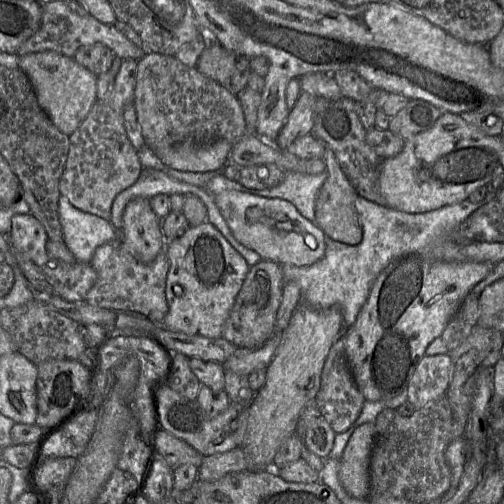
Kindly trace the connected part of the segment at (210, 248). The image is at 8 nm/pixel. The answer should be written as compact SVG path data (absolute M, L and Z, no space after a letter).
M207 220L167 243L166 255L169 260L166 328L212 339L222 337L224 324L250 268L246 260Z

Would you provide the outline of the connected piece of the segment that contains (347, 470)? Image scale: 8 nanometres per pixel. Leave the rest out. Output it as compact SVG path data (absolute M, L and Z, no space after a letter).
M364 423L351 434L340 458L339 480L348 495L368 498L369 462L375 437L375 424Z

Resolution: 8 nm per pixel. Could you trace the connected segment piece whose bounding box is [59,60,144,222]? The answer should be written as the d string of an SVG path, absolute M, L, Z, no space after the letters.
M124 60L115 77L114 89L102 100L97 100L92 109L69 136L69 152L65 168L59 183L60 195L67 197L77 209L96 215L110 222L113 202L118 194L133 186L140 178L143 166L138 151L130 142L124 127L123 112L128 104L133 104L137 81L138 61Z

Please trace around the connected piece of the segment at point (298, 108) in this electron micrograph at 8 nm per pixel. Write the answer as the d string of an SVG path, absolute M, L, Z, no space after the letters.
M302 91L297 103L290 111L287 122L277 137L278 148L286 151L298 137L312 134L317 96Z

